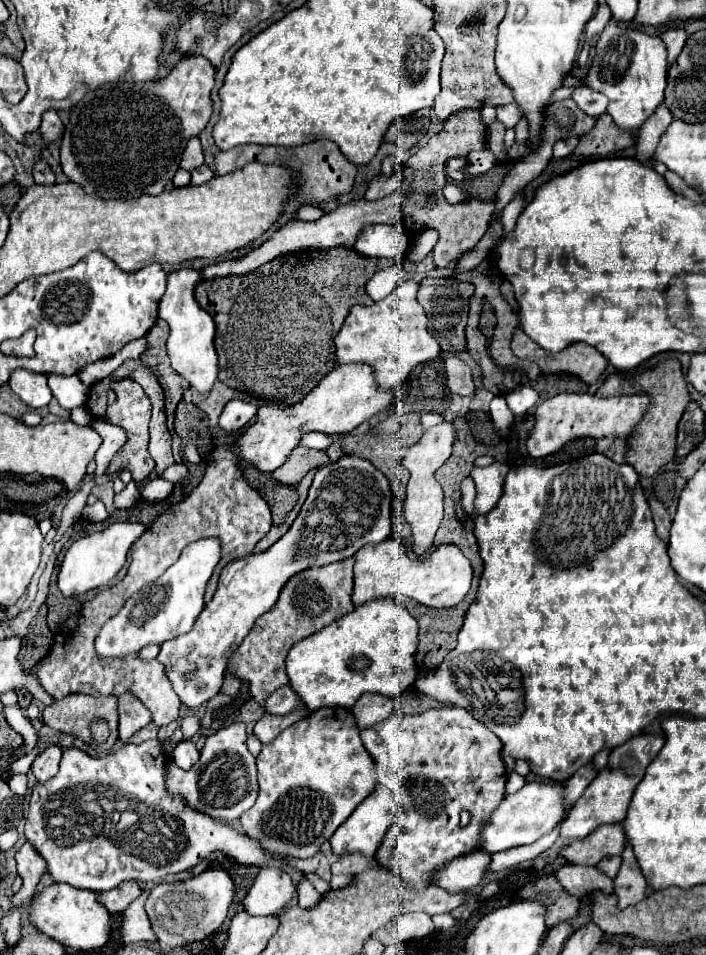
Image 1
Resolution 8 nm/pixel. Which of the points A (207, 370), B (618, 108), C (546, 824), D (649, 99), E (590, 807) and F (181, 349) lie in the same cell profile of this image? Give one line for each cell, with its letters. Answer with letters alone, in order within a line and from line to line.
A F
B D
C
E

